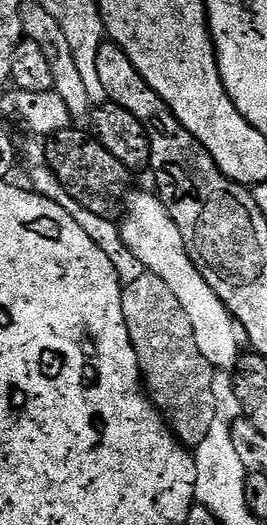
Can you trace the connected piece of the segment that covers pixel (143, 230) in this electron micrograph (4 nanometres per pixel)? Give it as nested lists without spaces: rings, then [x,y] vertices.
[[[153,191],[137,192],[129,197],[128,207],[120,221],[124,242],[143,263],[145,271],[163,280],[168,290],[180,298],[180,306],[184,306],[184,310],[188,310],[188,318],[192,318],[192,330],[196,334],[196,346],[200,346],[200,354],[208,358],[215,370],[233,369],[240,355],[240,328],[234,315],[226,309],[212,286],[204,282],[200,270],[192,262],[184,238],[180,238],[180,226],[172,222],[162,197]]]

